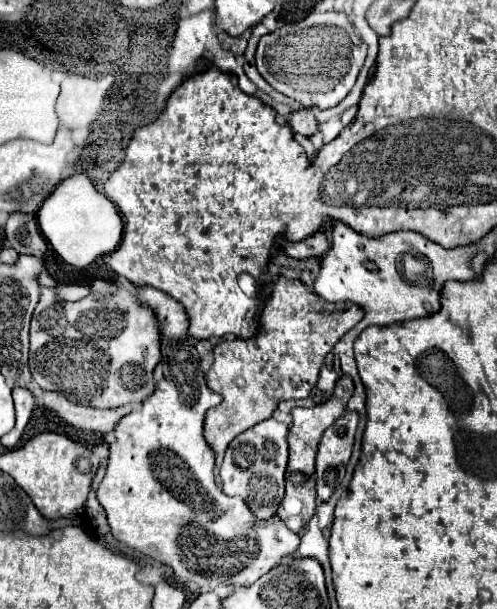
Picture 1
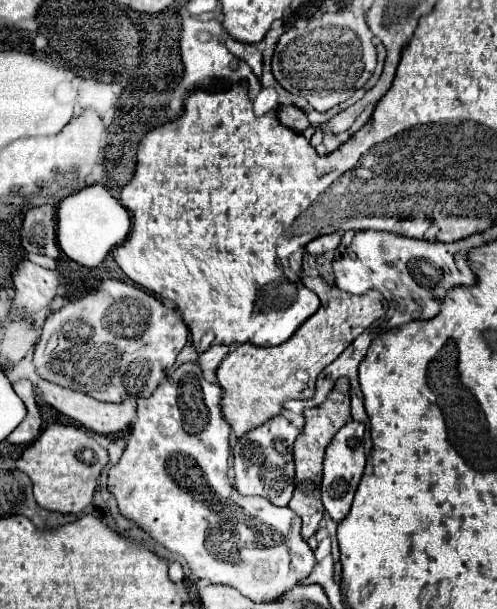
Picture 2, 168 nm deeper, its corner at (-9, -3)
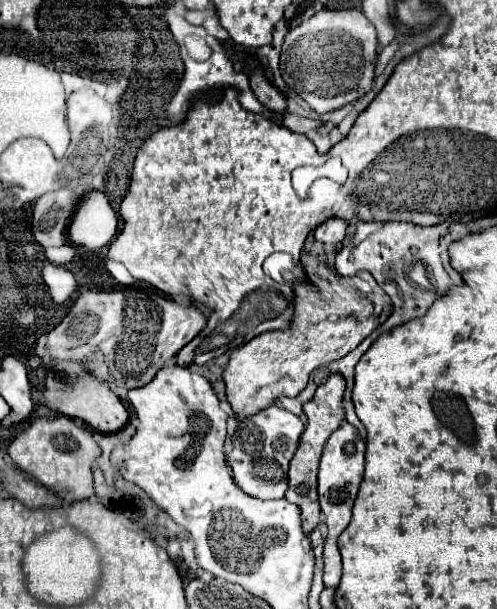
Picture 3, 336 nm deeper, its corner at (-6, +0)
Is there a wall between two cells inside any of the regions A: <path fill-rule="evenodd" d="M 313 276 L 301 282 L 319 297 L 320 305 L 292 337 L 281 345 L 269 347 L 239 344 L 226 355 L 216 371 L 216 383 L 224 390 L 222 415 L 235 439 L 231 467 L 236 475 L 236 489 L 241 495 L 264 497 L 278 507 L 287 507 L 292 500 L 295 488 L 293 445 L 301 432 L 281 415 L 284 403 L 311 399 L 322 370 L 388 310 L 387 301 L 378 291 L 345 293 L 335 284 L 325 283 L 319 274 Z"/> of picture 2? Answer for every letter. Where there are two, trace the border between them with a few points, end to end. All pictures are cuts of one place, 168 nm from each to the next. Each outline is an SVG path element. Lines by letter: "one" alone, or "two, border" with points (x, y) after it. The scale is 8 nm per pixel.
A: two, border (280, 414), (257, 426), (235, 439)

